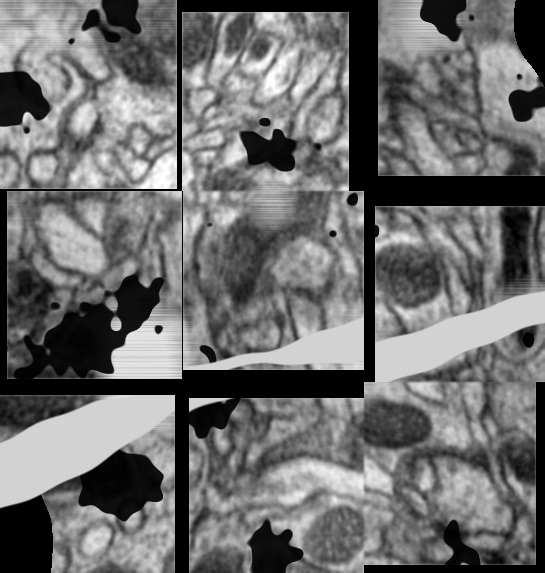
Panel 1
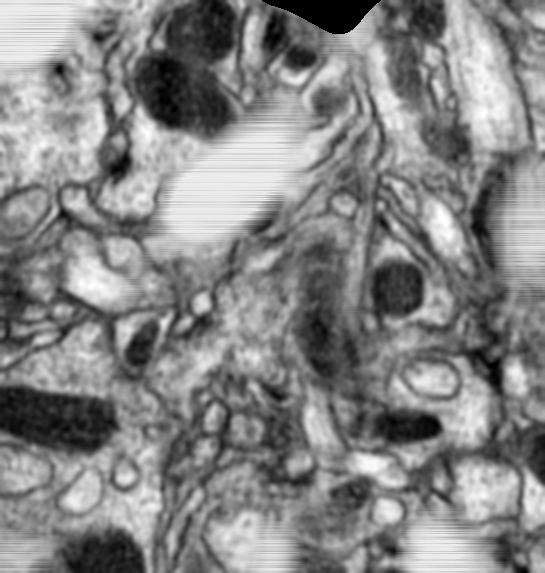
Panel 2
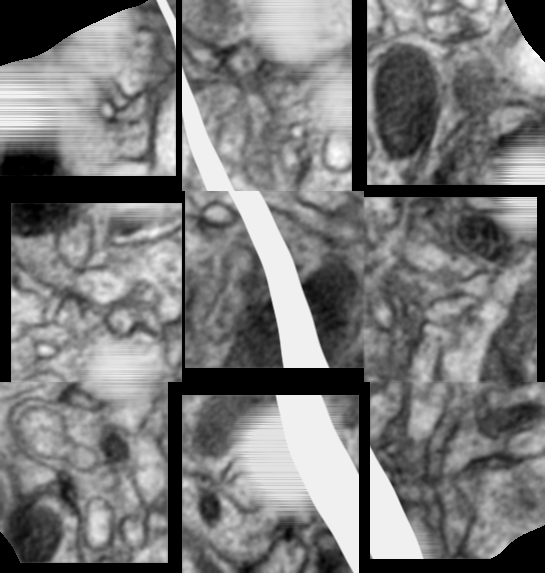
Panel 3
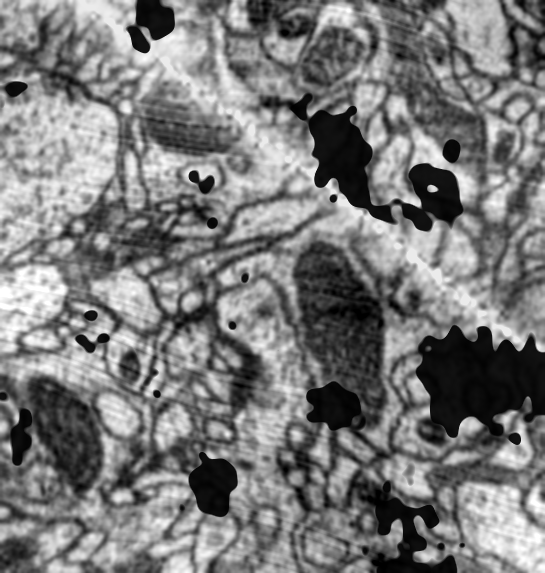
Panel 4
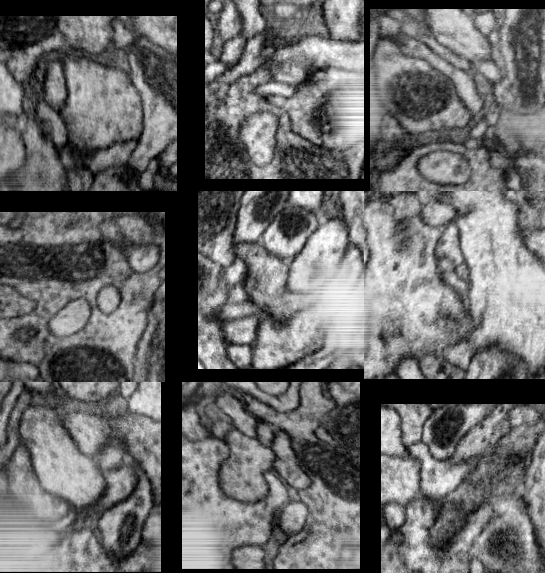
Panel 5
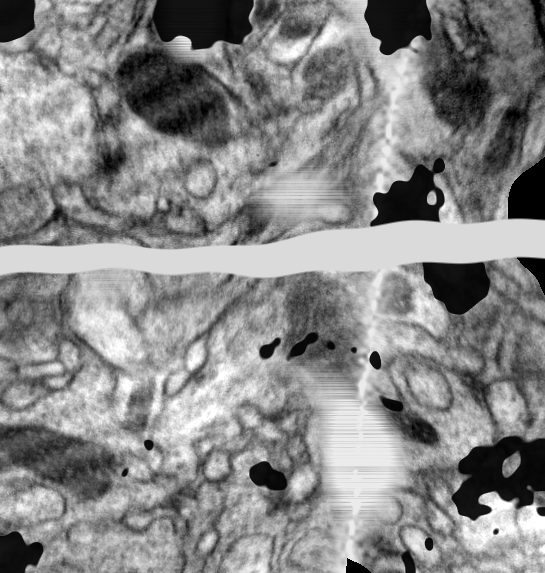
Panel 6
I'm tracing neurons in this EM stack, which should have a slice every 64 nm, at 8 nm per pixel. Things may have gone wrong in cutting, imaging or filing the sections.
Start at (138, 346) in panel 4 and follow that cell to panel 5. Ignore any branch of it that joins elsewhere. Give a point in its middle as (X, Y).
(121, 527)

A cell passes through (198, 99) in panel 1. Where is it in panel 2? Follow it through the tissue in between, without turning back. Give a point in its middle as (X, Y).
(250, 95)

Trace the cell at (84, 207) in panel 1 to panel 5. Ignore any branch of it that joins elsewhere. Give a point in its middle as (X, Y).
(88, 433)

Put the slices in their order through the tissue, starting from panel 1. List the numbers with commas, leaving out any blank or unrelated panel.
1, 5, 2, 6, 3, 4

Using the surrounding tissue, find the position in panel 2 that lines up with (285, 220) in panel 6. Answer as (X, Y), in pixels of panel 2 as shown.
(295, 213)

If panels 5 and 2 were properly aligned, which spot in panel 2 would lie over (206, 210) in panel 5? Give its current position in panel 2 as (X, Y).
(206, 32)

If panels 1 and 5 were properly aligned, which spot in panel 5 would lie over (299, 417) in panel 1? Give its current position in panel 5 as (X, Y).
(305, 1)

